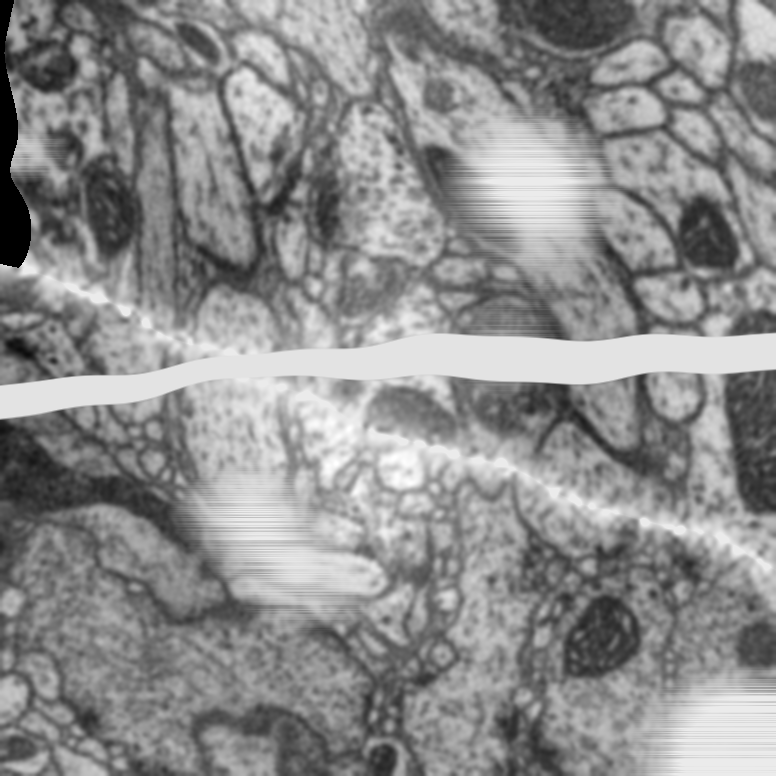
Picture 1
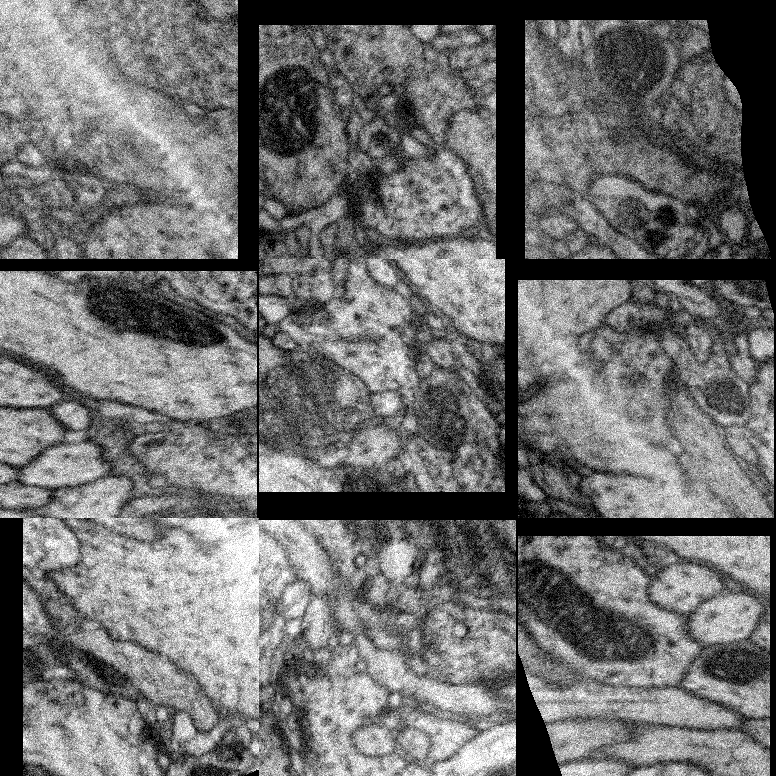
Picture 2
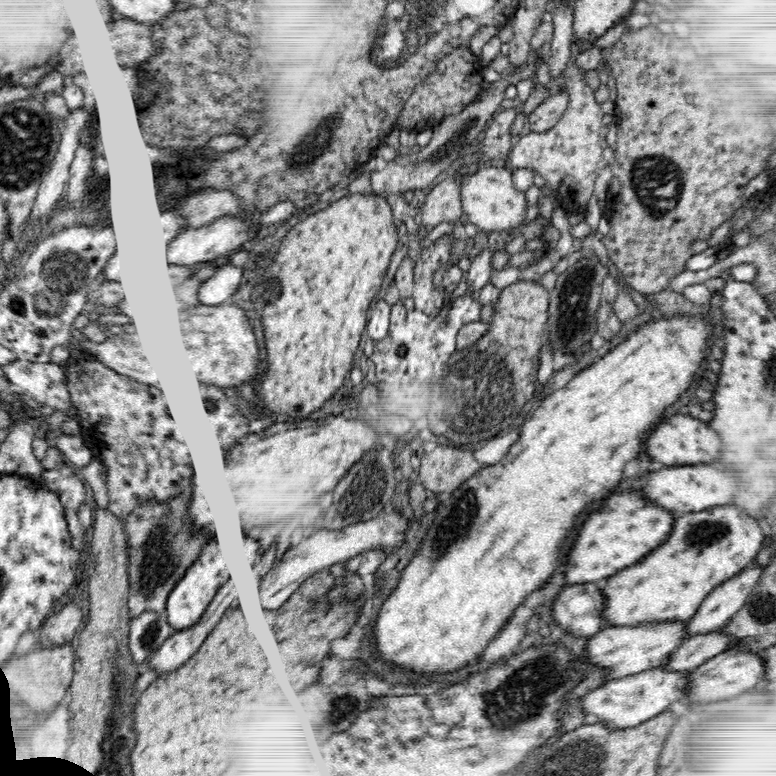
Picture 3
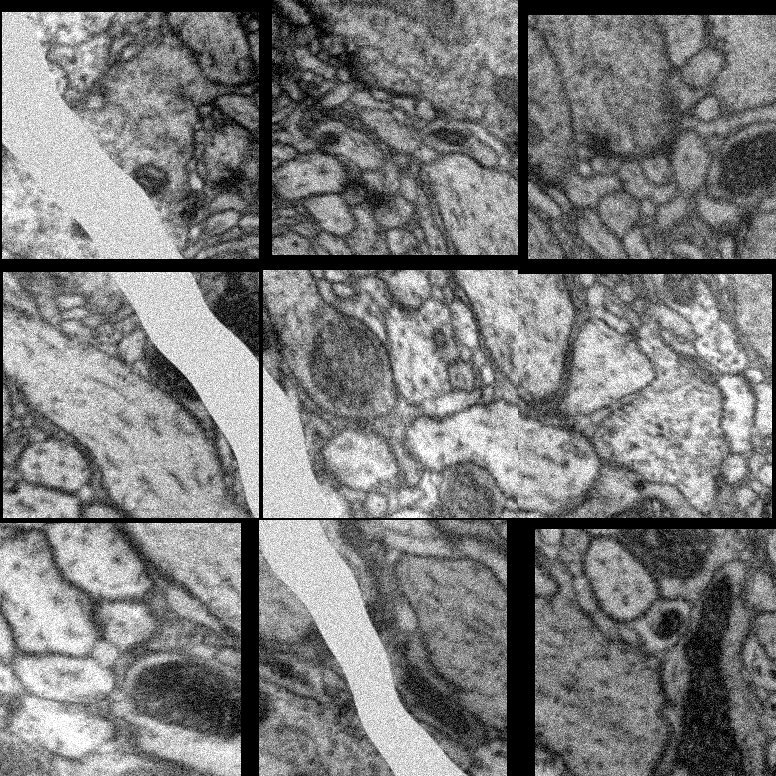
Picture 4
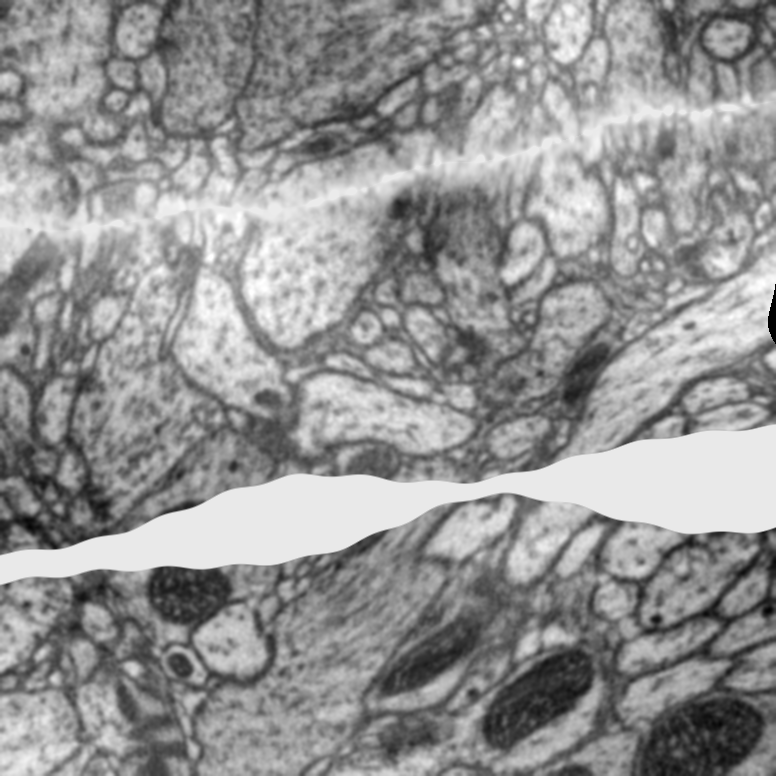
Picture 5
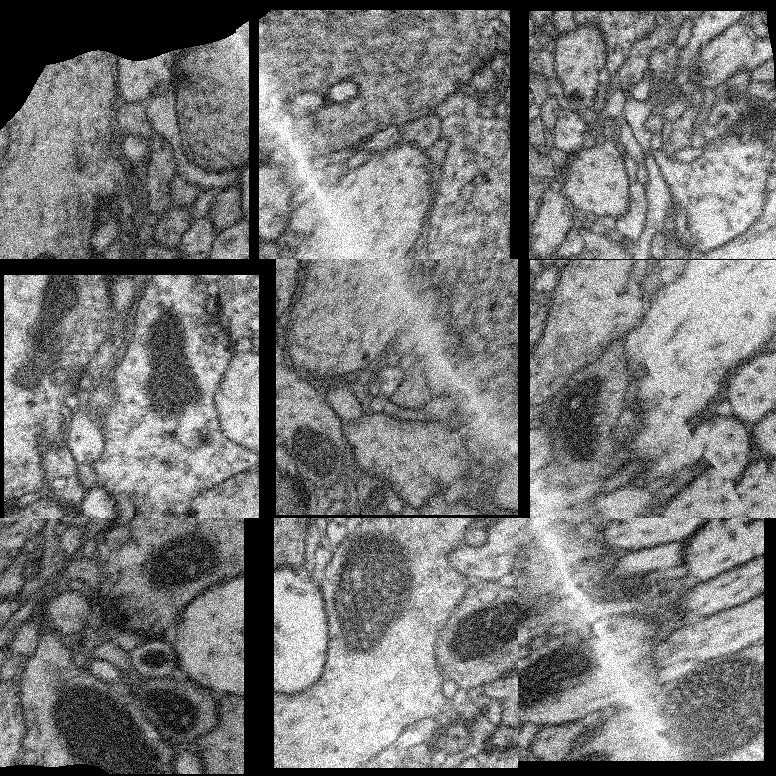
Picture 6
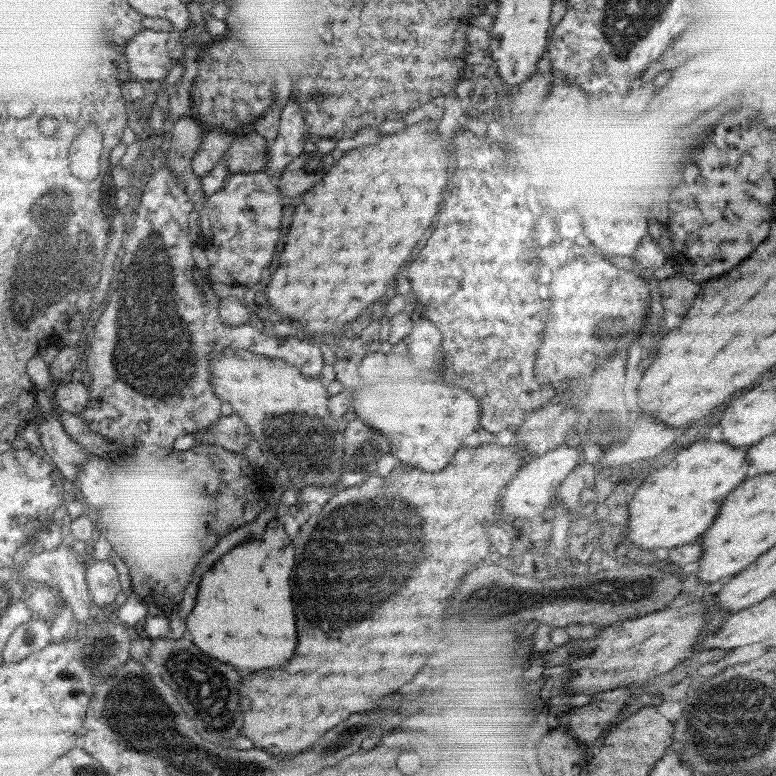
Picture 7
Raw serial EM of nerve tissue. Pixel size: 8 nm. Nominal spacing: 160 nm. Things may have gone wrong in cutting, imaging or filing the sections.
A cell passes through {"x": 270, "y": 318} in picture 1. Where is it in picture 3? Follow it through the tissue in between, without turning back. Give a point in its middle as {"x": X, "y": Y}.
{"x": 318, "y": 302}

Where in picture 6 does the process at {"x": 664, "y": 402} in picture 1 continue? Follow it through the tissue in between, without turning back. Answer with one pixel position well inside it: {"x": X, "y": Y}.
{"x": 770, "y": 382}

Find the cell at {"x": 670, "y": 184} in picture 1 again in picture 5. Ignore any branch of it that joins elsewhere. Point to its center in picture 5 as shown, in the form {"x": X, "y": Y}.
{"x": 694, "y": 578}

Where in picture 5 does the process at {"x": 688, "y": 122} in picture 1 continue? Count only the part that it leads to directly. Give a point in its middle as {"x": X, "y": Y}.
{"x": 749, "y": 593}

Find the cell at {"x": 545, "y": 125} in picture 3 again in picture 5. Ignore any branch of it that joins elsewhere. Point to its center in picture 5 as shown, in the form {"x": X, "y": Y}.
{"x": 595, "y": 64}

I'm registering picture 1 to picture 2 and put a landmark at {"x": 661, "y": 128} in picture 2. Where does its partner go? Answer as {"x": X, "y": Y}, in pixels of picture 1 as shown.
{"x": 13, "y": 471}

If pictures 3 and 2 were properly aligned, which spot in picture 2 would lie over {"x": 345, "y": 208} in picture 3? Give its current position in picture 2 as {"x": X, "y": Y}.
{"x": 106, "y": 205}

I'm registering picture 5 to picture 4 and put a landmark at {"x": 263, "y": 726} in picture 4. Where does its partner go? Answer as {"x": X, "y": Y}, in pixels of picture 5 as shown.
{"x": 474, "y": 753}

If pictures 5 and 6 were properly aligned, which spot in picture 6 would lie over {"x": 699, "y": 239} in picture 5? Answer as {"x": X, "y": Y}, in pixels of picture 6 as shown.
{"x": 699, "y": 202}

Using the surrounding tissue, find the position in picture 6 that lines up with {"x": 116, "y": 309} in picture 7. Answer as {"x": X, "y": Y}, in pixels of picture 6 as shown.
{"x": 139, "y": 364}

